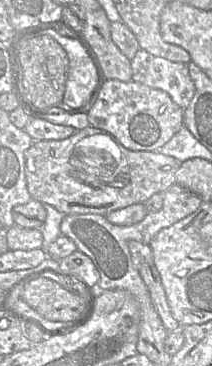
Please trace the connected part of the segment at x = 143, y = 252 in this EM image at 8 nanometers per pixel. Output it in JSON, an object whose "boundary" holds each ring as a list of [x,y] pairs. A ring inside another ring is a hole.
{"boundary":[[[130,240],[128,248],[132,262],[144,281],[152,303],[168,332],[181,329],[181,325],[173,317],[160,275],[155,267],[153,253],[149,244]]]}

